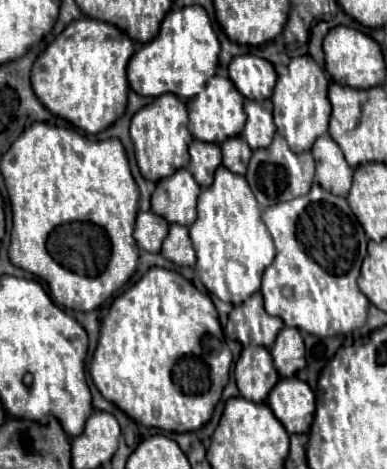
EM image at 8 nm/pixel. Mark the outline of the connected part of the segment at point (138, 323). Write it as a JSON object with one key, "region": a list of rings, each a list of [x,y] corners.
{"region":[[[152,267],[138,283],[112,301],[110,311],[102,321],[100,341],[90,363],[90,375],[98,391],[136,423],[184,433],[210,421],[212,411],[221,399],[222,389],[228,383],[230,365],[232,353],[224,341],[224,331],[212,299],[198,291],[180,273]]]}

